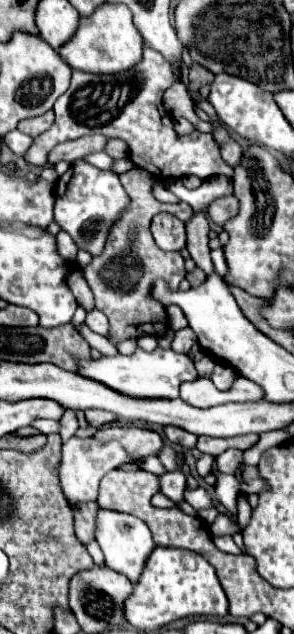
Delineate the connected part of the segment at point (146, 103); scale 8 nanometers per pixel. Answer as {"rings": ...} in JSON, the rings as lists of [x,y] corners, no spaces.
{"rings":[[[144,44],[142,60],[130,70],[124,70],[124,72],[118,72],[118,74],[90,74],[90,72],[74,70],[72,72],[72,84],[70,84],[68,92],[62,94],[54,104],[56,122],[46,132],[42,132],[40,136],[34,138],[32,146],[24,154],[24,160],[28,164],[34,164],[34,166],[46,166],[48,164],[48,152],[56,144],[76,140],[76,138],[86,136],[86,134],[102,134],[102,136],[108,136],[108,138],[124,140],[128,144],[132,164],[138,166],[138,168],[144,168],[148,172],[154,172],[152,176],[158,178],[158,180],[184,178],[184,176],[190,176],[190,174],[194,174],[194,176],[198,176],[202,180],[206,180],[210,176],[220,176],[220,174],[230,178],[232,176],[232,166],[228,166],[222,160],[220,150],[218,150],[212,134],[204,134],[204,132],[198,132],[198,130],[194,130],[192,134],[186,134],[186,136],[178,134],[176,128],[174,128],[172,114],[164,108],[162,96],[164,96],[164,90],[168,90],[176,82],[176,78],[178,78],[176,68],[178,66],[174,62],[170,62],[158,50]]]}

